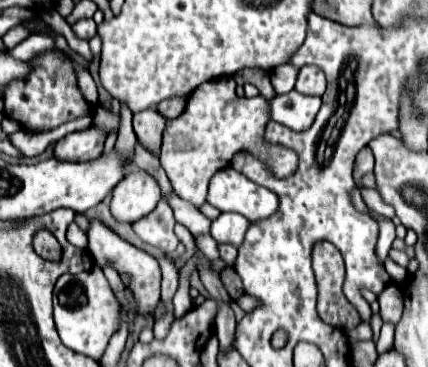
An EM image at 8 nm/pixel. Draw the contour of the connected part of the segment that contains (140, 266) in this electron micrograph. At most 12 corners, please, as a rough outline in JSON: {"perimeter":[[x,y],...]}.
{"perimeter":[[94,218],[88,252],[132,276],[140,314],[152,316],[160,300],[160,266]]}

